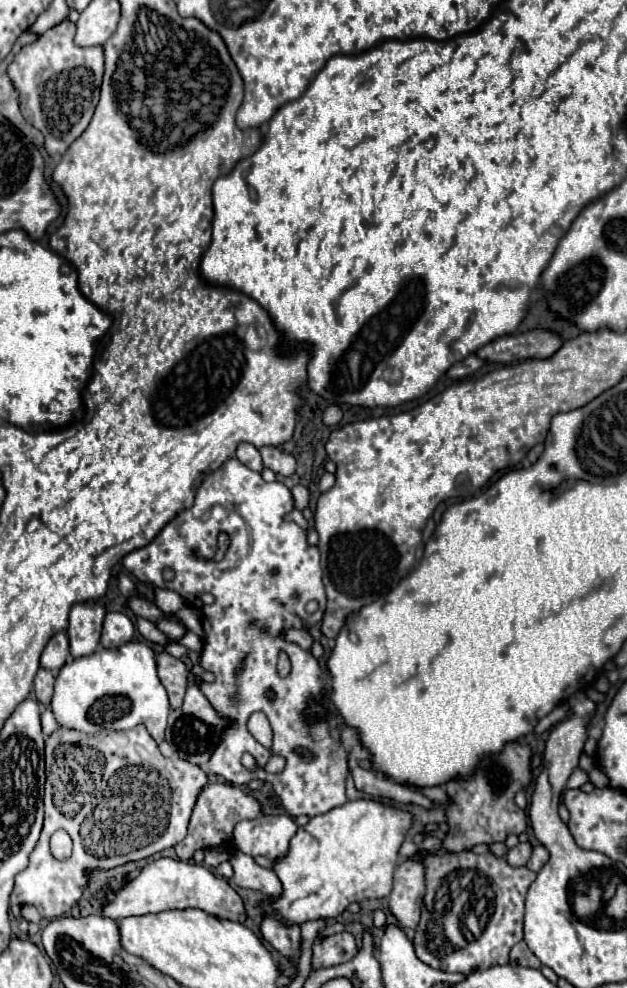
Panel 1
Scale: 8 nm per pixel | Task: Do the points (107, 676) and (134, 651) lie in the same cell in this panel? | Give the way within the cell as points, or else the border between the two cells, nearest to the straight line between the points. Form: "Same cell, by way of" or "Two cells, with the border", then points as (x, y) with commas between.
Same cell, by way of (127, 661)

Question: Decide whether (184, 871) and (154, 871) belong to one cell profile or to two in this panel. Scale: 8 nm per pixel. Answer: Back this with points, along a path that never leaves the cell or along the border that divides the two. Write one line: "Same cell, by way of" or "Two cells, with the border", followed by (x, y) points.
Same cell, by way of (169, 875)

